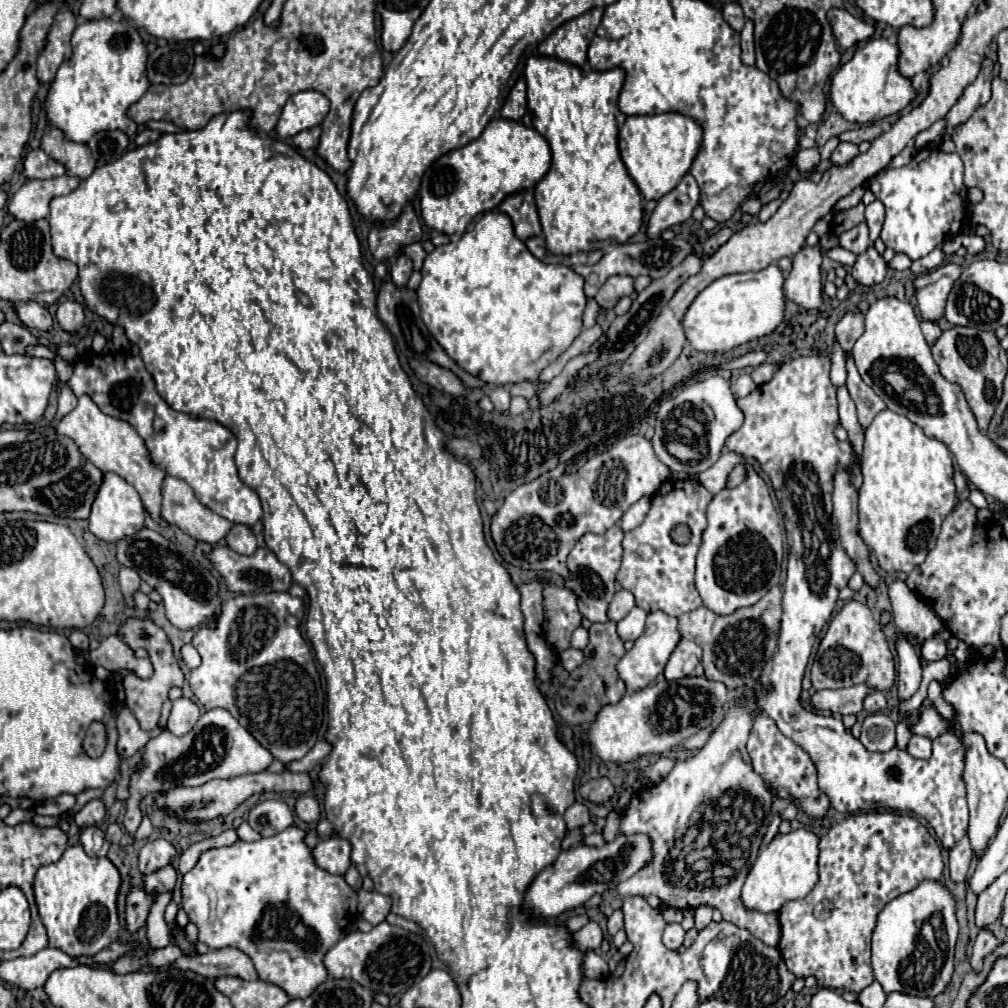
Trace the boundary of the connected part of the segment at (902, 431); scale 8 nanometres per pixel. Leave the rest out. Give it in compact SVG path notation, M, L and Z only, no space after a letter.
M884 409L874 417L870 427L866 429L864 455L862 455L862 475L864 483L860 489L858 509L860 509L860 537L868 545L868 549L876 555L878 565L886 571L904 571L910 573L916 565L920 565L926 555L934 549L936 539L940 535L940 525L944 517L956 505L956 487L952 481L952 457L948 447L924 435L924 431L914 425L908 417L898 415L890 409Z

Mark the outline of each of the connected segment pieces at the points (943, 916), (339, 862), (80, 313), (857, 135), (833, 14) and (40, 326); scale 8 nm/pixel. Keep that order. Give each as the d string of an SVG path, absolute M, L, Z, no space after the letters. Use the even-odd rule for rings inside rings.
M922 881L916 889L892 899L880 913L872 935L872 969L884 993L904 993L914 997L936 997L946 991L954 975L954 945L958 937L956 903L950 891L936 881Z
M330 837L330 839L322 839L318 847L314 847L314 861L316 865L320 865L330 873L344 875L346 869L352 865L350 853L352 853L352 845L348 839Z
M64 301L58 305L56 319L62 329L78 331L84 323L84 307L78 301Z
M862 125L854 131L844 131L838 135L840 141L850 141L850 143L862 143L862 141L874 141L880 135L880 127L878 125Z
M830 9L828 21L832 25L832 33L836 37L840 53L854 47L860 41L868 41L874 35L874 27L864 23L862 19L852 17L846 9Z
M26 301L26 303L18 303L14 305L14 311L18 315L18 319L30 327L30 329L38 329L38 331L50 331L52 329L52 315L48 313L46 307L42 307L36 301Z

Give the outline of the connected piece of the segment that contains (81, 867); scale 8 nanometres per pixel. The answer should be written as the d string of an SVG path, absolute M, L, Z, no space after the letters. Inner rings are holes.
M72 845L60 861L42 865L34 877L34 897L40 919L48 931L50 947L78 957L98 953L116 941L120 931L116 911L118 887L118 869L106 857L86 855L82 845Z

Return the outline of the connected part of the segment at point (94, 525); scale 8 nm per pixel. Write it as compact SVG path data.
M106 473L104 485L100 487L100 493L96 495L92 513L88 517L90 531L102 541L118 543L120 539L140 531L144 527L144 519L146 519L146 511L142 507L142 501L140 501L140 495L136 493L136 489L132 489L132 485L128 485L122 477L116 477L114 473Z

